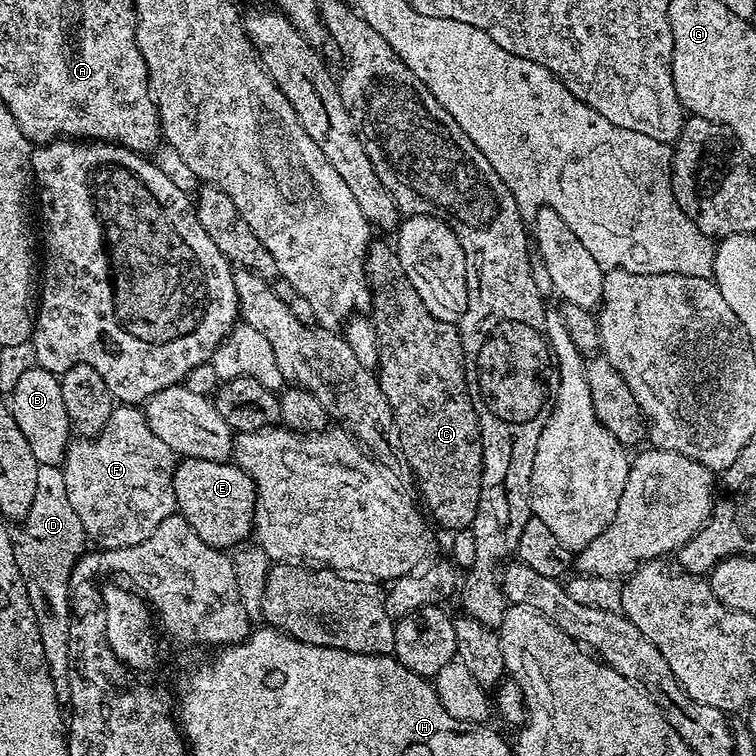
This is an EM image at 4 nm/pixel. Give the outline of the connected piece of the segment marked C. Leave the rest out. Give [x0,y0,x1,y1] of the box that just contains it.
[364,238,484,529]

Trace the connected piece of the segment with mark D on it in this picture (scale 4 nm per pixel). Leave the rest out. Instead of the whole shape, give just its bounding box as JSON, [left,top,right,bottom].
[9,464,88,642]

